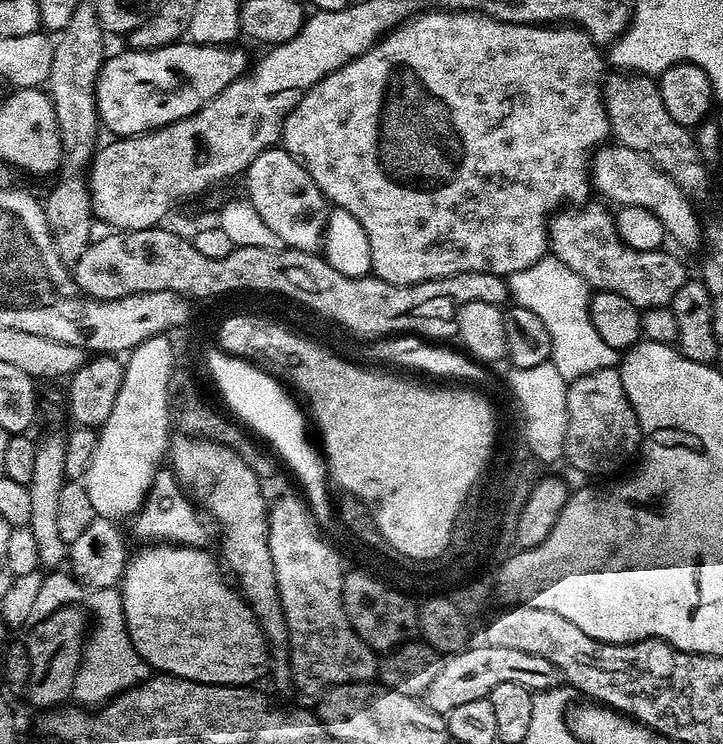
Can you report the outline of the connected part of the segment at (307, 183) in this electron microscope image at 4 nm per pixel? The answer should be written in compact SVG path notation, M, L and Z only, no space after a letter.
M283 146L268 148L254 162L250 162L248 171L243 173L247 200L252 203L258 218L278 234L281 245L297 248L303 252L321 251L324 231L328 225L330 202L322 190L310 178L303 164L297 162Z

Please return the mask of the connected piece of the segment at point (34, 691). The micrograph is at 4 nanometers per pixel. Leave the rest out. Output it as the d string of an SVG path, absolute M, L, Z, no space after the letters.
M67 607L55 610L54 614L30 628L26 643L32 669L26 699L34 707L55 710L71 697L74 678L83 662L86 647L84 618L86 619L86 612L83 607Z

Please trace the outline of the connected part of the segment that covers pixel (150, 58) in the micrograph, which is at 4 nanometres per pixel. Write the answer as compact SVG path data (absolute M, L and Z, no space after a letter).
M177 42L167 44L165 48L155 48L149 52L123 50L117 56L109 55L100 67L96 82L96 115L100 123L108 128L116 138L125 136L142 136L153 132L156 128L165 128L168 124L178 122L190 114L197 112L206 102L210 102L230 82L243 76L249 67L250 59L237 46L221 46L218 44L198 44L193 42Z

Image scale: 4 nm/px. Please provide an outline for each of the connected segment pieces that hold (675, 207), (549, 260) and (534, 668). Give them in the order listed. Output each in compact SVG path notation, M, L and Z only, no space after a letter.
M605 142L600 145L592 154L592 166L590 169L592 187L598 193L605 196L605 201L613 200L616 206L642 206L662 222L665 233L674 241L678 242L680 248L685 252L692 252L699 249L702 244L702 220L696 217L693 201L687 194L678 187L666 174L662 174L652 165L649 160L638 150L630 150L626 146L615 142Z
M545 254L541 260L534 262L534 266L526 266L526 270L518 270L507 277L507 282L508 294L515 307L531 310L542 322L542 326L546 326L552 347L550 363L556 367L558 374L562 374L564 380L571 382L586 374L619 365L621 353L606 346L598 330L594 330L594 322L590 322L588 283L578 278L578 274L574 274L566 262L557 256Z
M480 642L477 648L465 647L463 652L453 652L441 663L438 678L430 682L423 694L427 708L441 714L447 714L469 702L487 700L490 690L495 690L502 682L515 682L526 686L534 694L551 688L559 688L562 677L558 666L538 654L526 654L522 650L505 650L503 646L490 646Z

